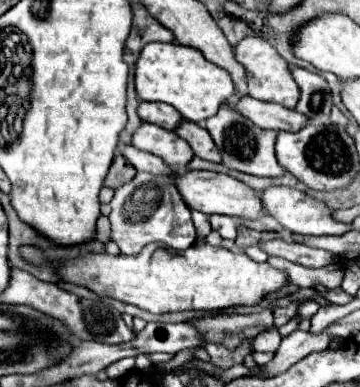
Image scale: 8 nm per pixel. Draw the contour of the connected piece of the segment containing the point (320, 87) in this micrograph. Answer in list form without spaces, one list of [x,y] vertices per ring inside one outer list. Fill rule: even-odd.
[[[291,65],[291,71],[293,71],[293,77],[297,79],[297,85],[301,89],[301,99],[295,109],[307,117],[315,117],[317,113],[329,115],[333,101],[331,101],[331,91],[327,87],[327,81],[323,77],[319,77],[317,73],[311,73],[311,71],[295,67],[295,65]],[[315,95],[321,95],[321,107],[317,111],[311,107],[311,101]]]

